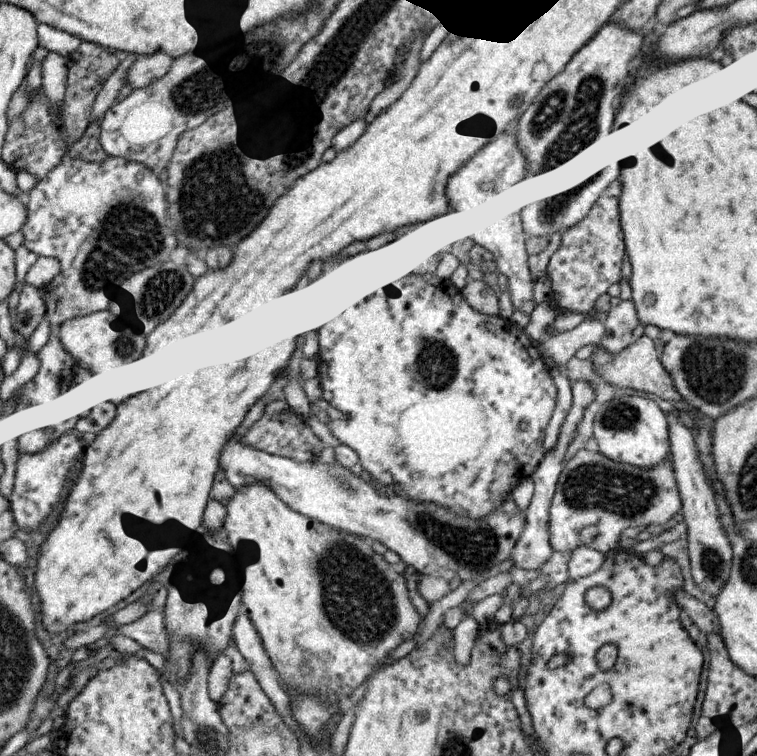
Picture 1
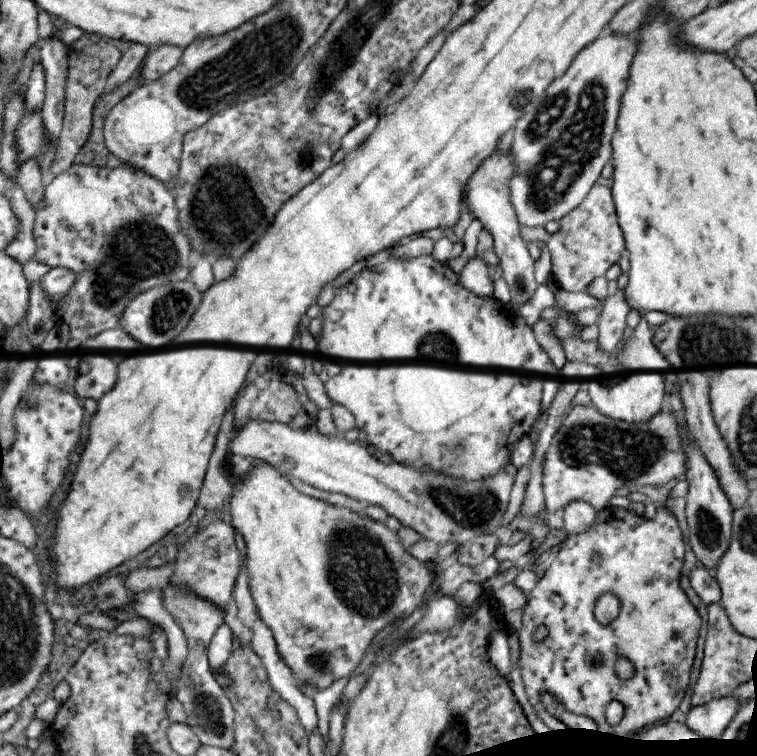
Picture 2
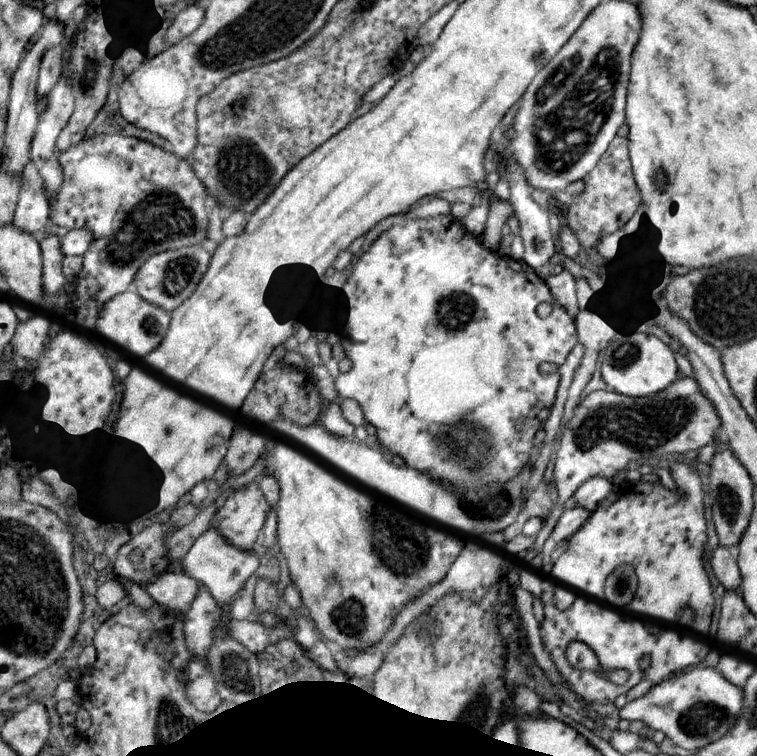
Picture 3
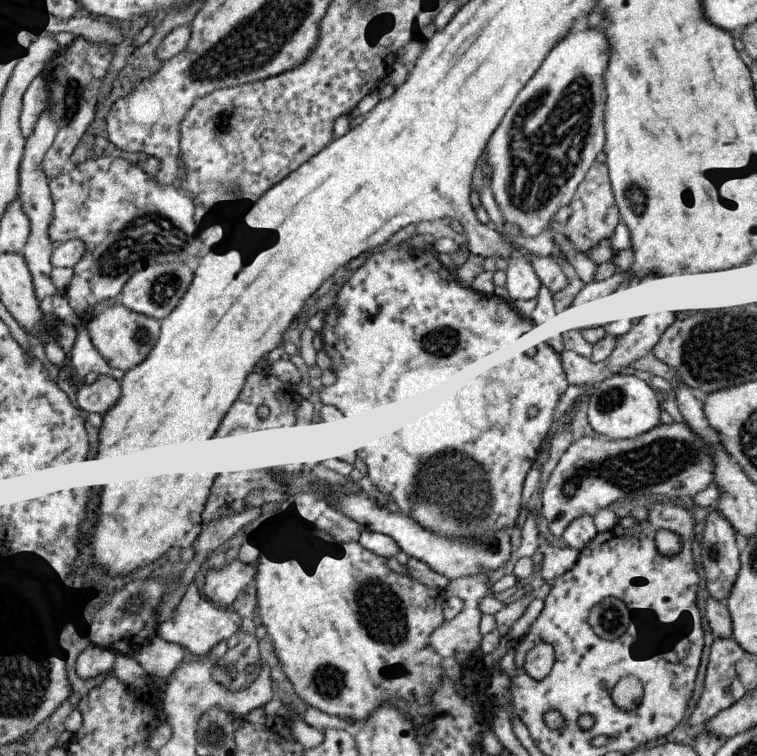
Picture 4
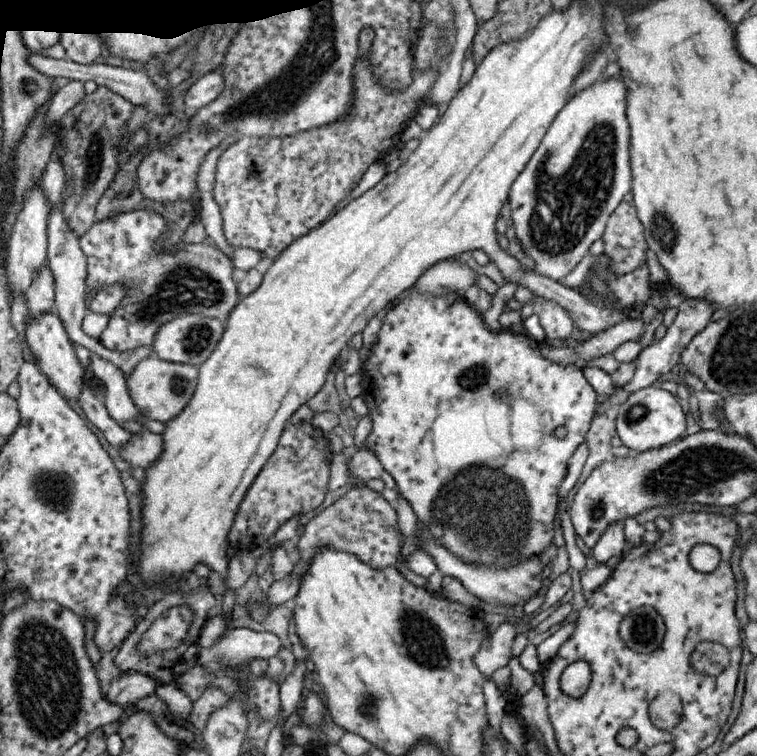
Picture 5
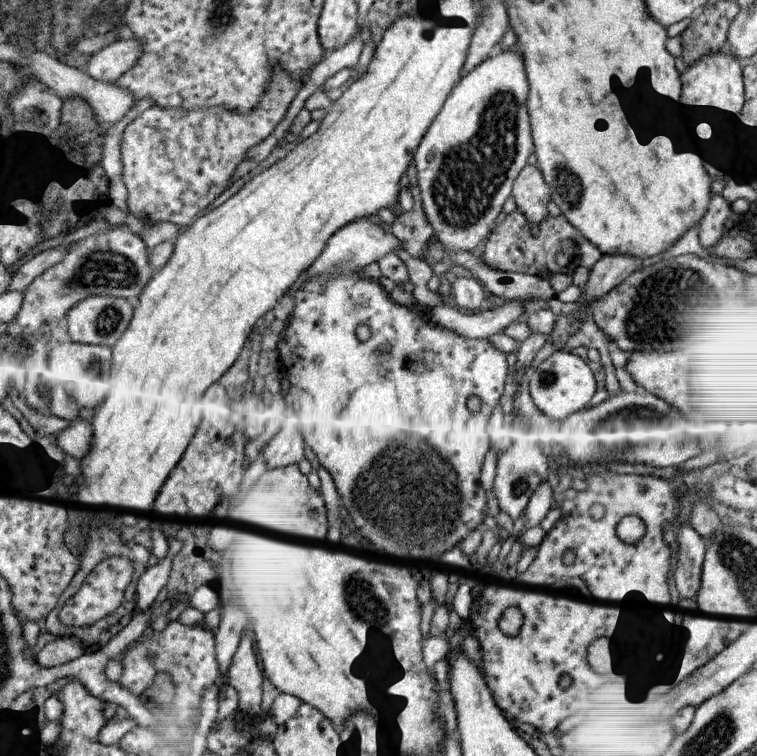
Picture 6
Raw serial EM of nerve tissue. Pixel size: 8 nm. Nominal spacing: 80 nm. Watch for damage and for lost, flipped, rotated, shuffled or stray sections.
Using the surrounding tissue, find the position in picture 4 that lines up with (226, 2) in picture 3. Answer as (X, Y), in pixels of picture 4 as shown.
(207, 22)

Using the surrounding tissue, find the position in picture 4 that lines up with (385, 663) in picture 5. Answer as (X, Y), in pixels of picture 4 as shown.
(349, 641)

